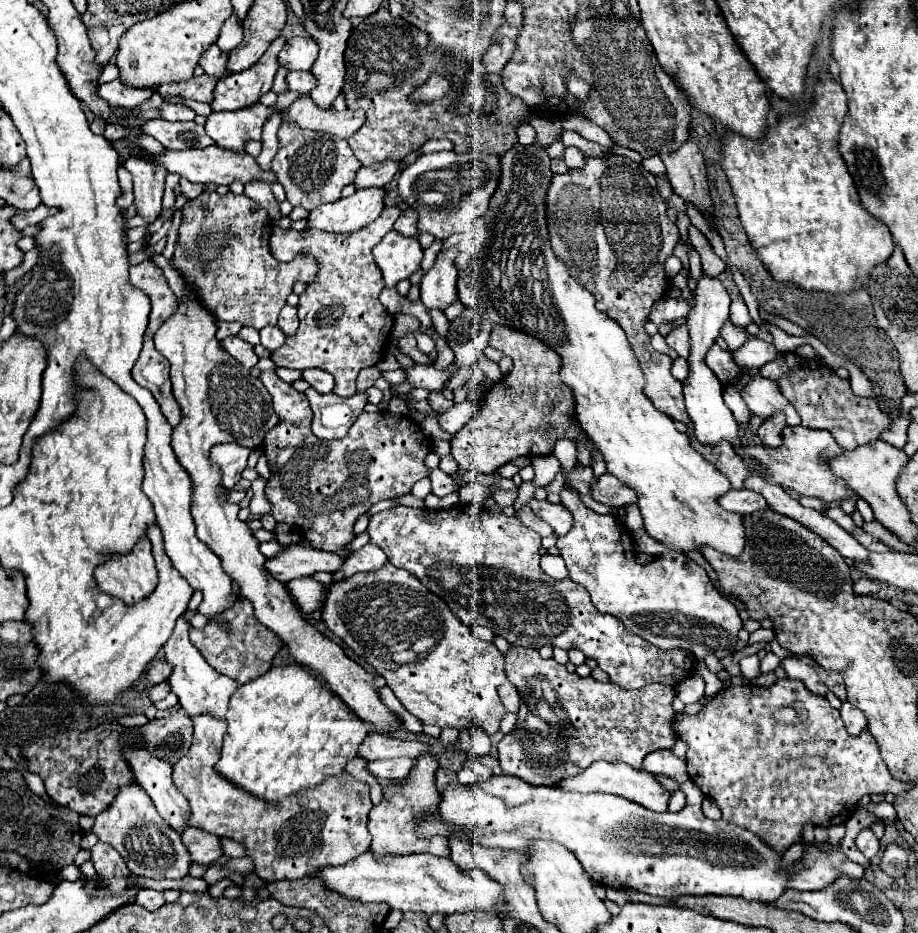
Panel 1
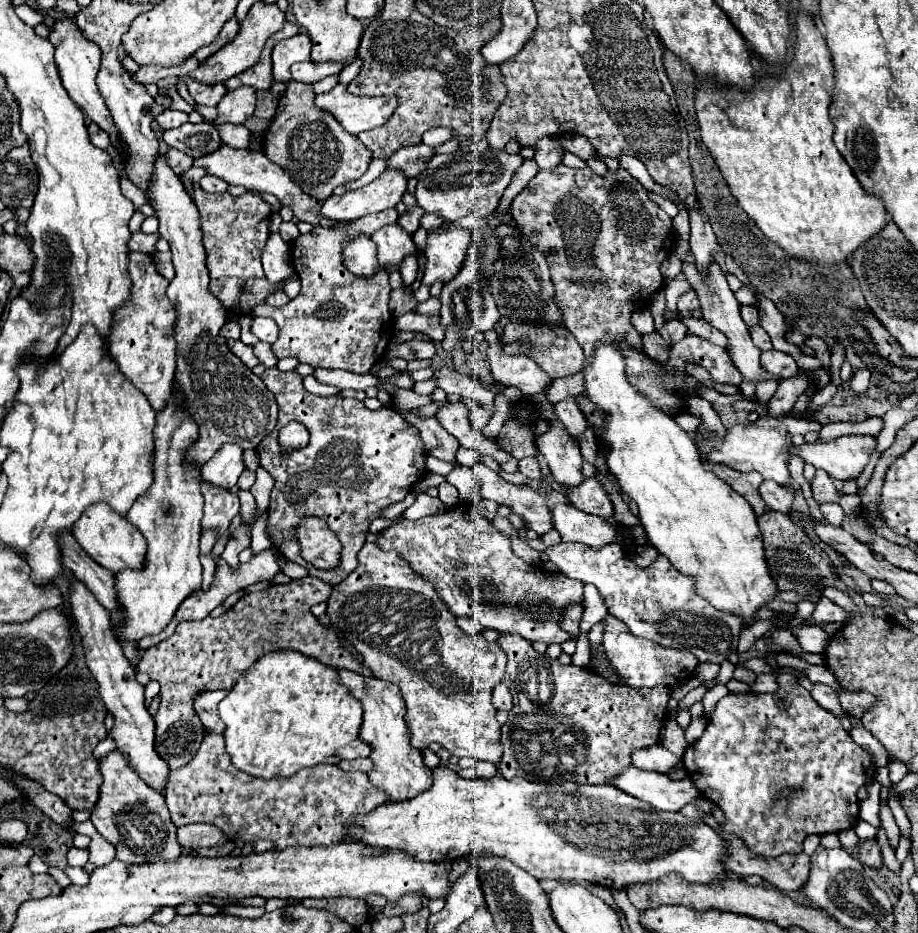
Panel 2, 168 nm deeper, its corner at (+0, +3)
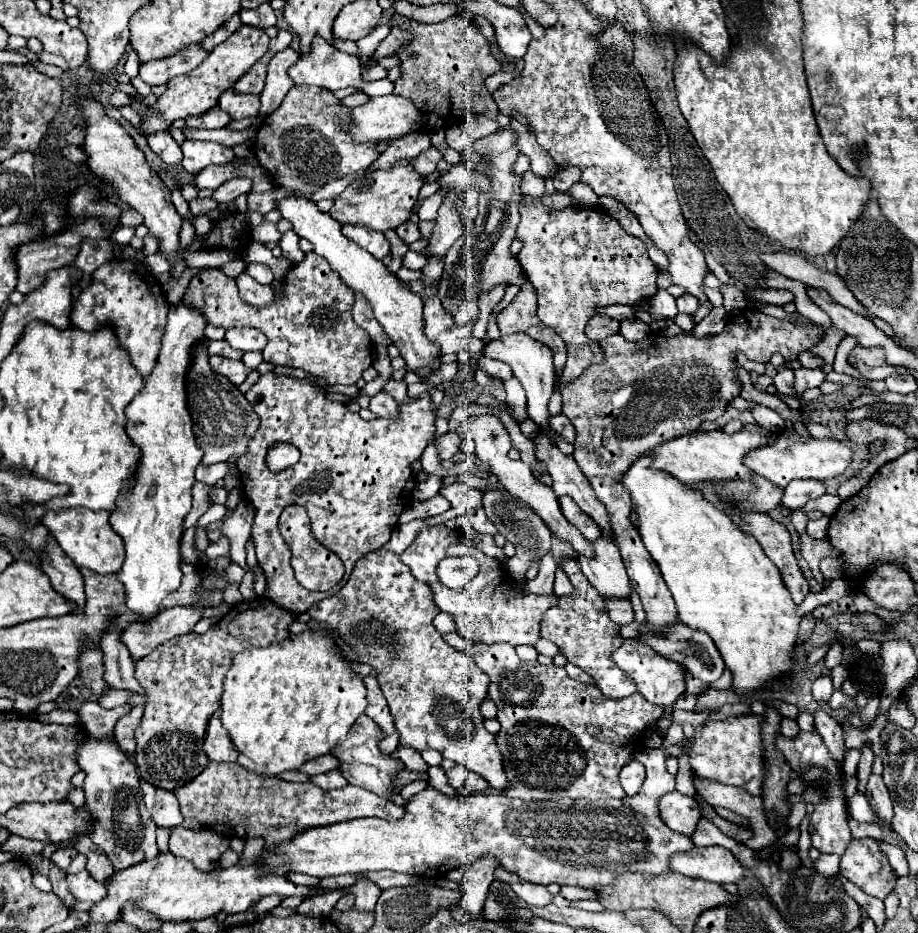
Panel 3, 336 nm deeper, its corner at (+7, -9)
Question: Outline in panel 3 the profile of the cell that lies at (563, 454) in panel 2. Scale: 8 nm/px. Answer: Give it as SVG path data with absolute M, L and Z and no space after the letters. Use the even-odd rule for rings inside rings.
M511 334L511 336L499 336L497 340L491 340L485 350L483 350L485 356L489 358L495 358L495 360L501 360L505 364L511 366L513 370L513 376L521 382L521 386L525 388L527 392L527 414L529 418L539 424L539 428L551 436L547 432L549 428L549 410L547 410L547 402L553 394L553 386L555 386L555 370L553 370L553 356L549 352L549 348L545 348L545 344L525 336L525 334Z

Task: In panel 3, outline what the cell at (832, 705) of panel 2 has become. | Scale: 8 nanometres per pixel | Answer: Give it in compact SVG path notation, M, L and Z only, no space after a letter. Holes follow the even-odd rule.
M819 710L815 714L815 728L819 730L831 758L843 766L843 760L845 760L845 740L843 740L843 728L831 718L827 716L823 710Z

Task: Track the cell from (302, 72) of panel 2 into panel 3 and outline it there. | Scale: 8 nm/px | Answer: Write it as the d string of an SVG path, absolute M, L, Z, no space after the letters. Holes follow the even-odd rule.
M315 36L311 50L309 50L307 54L301 54L299 60L289 68L289 76L293 78L295 84L319 86L319 88L327 88L327 90L331 90L331 92L335 92L335 90L339 90L339 88L347 88L347 86L353 86L353 88L357 88L357 90L363 90L365 94L371 94L371 96L391 94L391 92L393 92L393 82L391 82L391 80L363 82L359 58L337 50L337 48L335 48L333 44L329 44L327 40L321 40L321 36ZM385 84L387 84L387 88L385 88Z

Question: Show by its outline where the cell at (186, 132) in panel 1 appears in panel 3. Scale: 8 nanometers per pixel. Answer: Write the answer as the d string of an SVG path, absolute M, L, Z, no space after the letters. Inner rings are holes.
M185 140L183 146L183 168L191 174L199 174L207 166L221 166L235 158L231 148L225 148L215 142L201 142L201 140Z

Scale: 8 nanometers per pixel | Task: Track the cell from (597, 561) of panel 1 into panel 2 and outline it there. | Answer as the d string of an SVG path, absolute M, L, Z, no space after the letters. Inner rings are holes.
M560 542L558 546L544 548L544 552L548 552L550 562L554 562L564 576L574 578L574 580L582 580L584 584L588 584L588 582L594 584L598 588L608 612L612 616L616 616L618 620L622 620L634 636L658 642L664 648L684 646L684 650L692 652L700 662L718 662L720 664L720 662L728 660L732 652L736 652L744 620L732 612L716 610L708 600L698 596L696 594L696 578L678 572L668 562L666 556L660 554L648 568L638 568L630 560L630 556L624 552L622 544L618 544L618 542L610 542L602 548L592 548L592 546L578 544L578 542Z

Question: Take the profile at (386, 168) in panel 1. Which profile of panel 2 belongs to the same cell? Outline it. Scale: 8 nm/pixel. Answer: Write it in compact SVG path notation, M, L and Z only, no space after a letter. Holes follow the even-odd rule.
M424 144L400 148L398 152L394 152L388 158L386 168L400 170L400 172L404 172L406 178L416 178L424 170L424 164L430 160L432 154L434 154L434 150L428 148L428 146L424 146Z

